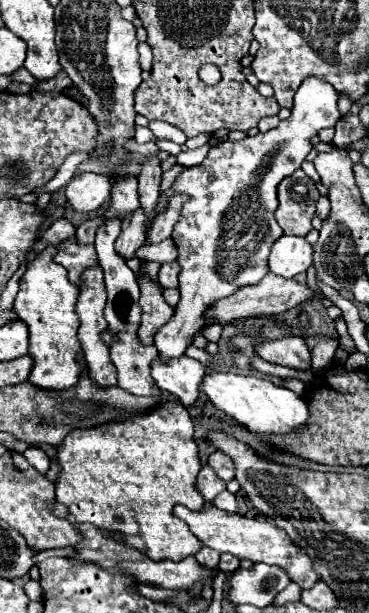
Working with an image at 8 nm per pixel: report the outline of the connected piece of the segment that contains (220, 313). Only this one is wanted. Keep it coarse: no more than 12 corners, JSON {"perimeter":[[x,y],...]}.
{"perimeter":[[268,273],[214,303],[206,321],[278,315],[316,297],[308,283]]}

